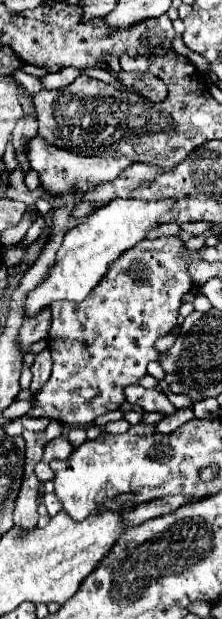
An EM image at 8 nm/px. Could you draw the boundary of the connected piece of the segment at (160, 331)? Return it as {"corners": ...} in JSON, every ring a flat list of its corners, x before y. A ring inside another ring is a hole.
{"corners":[[158,238,144,240,144,244,136,244,128,252,124,252,116,264,112,264,102,278,102,282,88,294,84,302,56,302,50,306,52,310,52,326,48,334,48,350,54,360,52,376,42,386,40,394,34,396,34,408,26,414,30,418,50,418,64,424,88,426,98,416,118,410,124,402,124,388,128,384,136,384,142,376,146,376,146,364,152,360,160,360,160,352,154,350,154,342,168,334,176,326,178,308,182,306,182,296,190,292,194,280,188,274,188,264,200,260,198,250,186,252,182,240]]}

